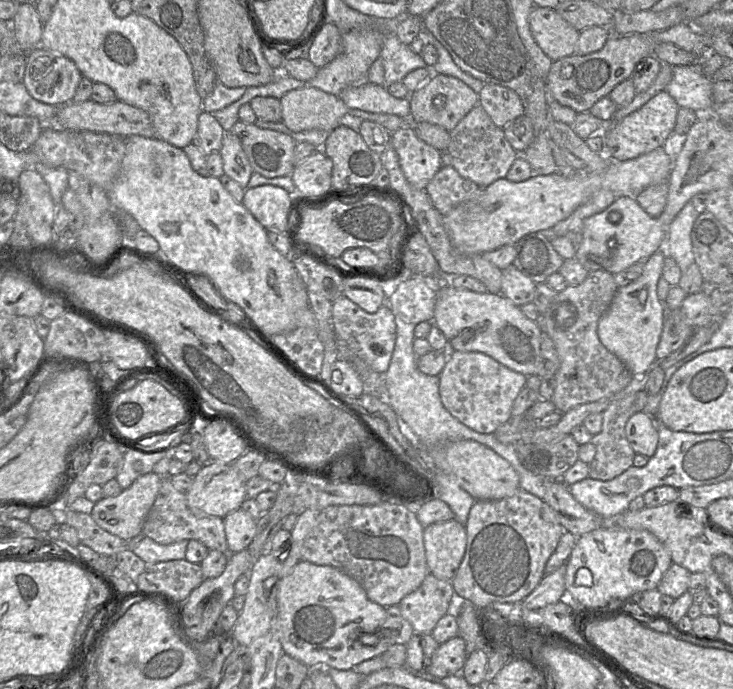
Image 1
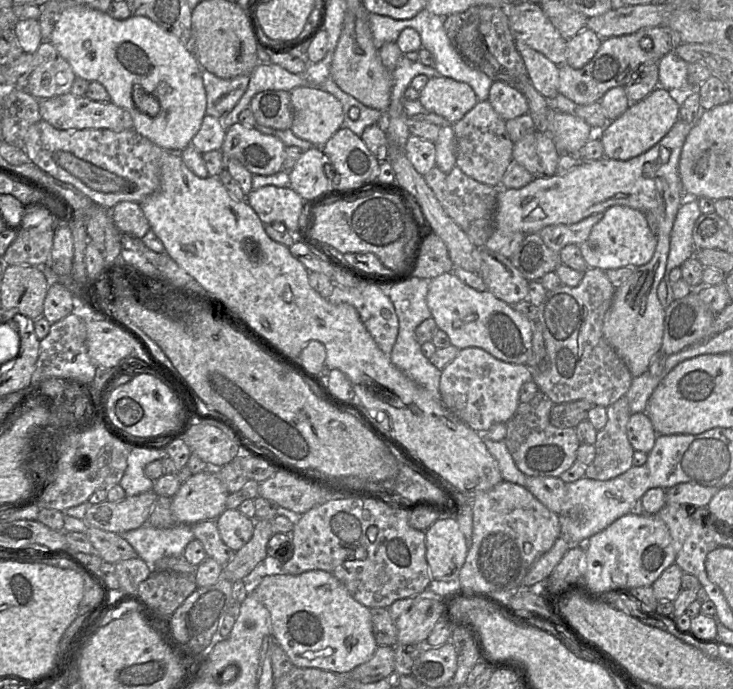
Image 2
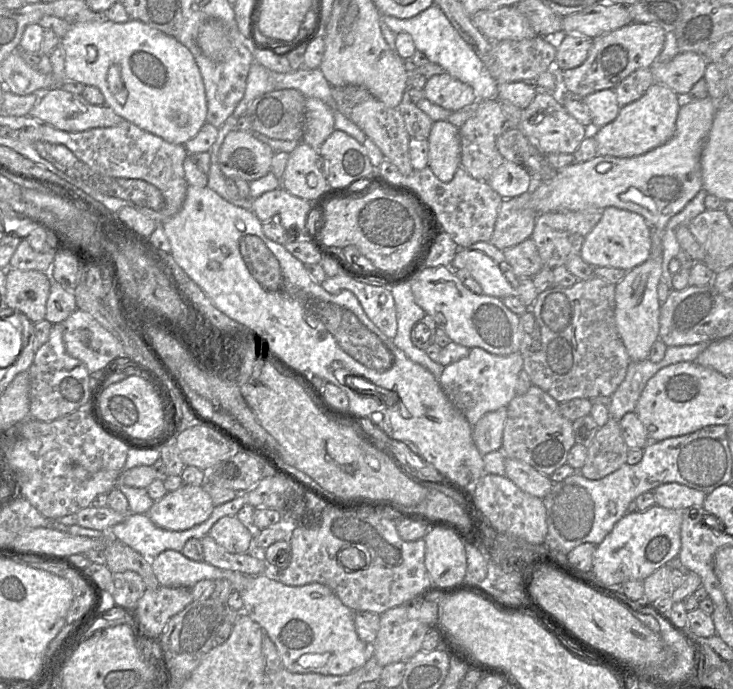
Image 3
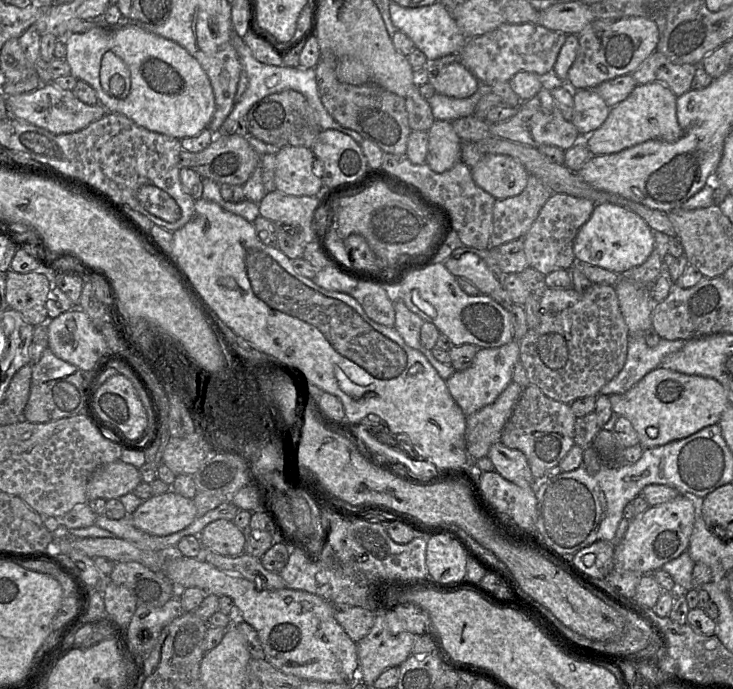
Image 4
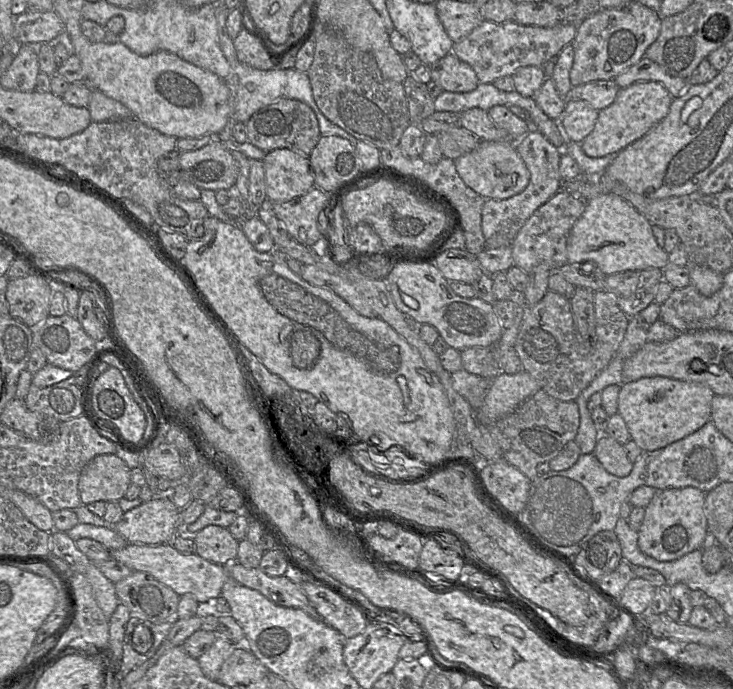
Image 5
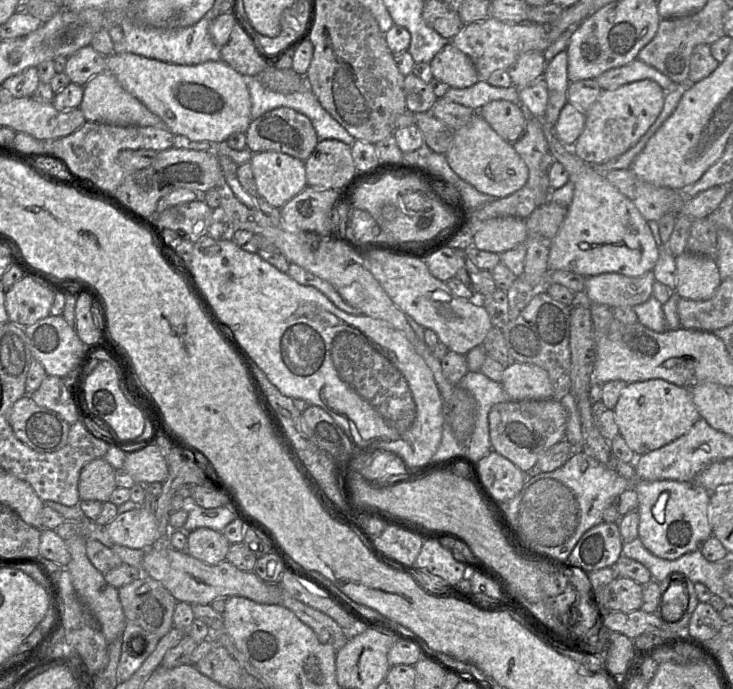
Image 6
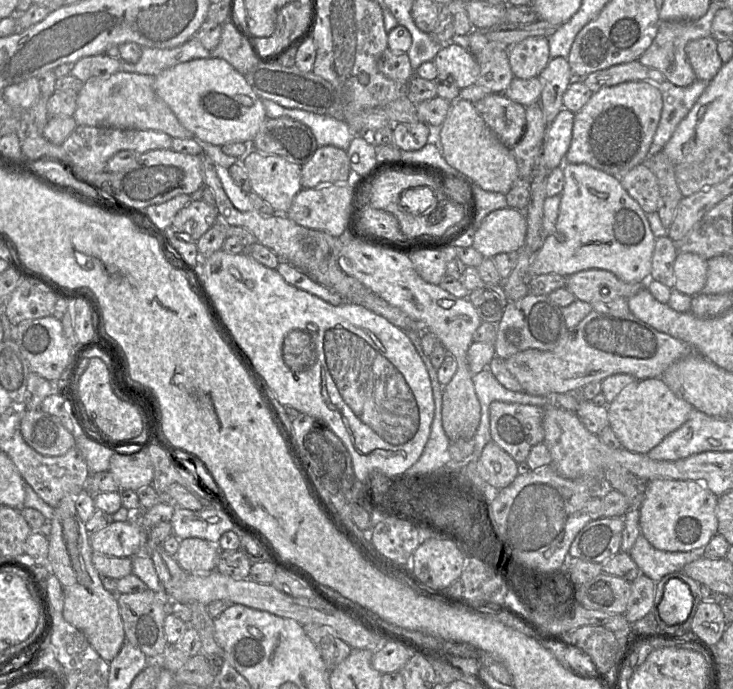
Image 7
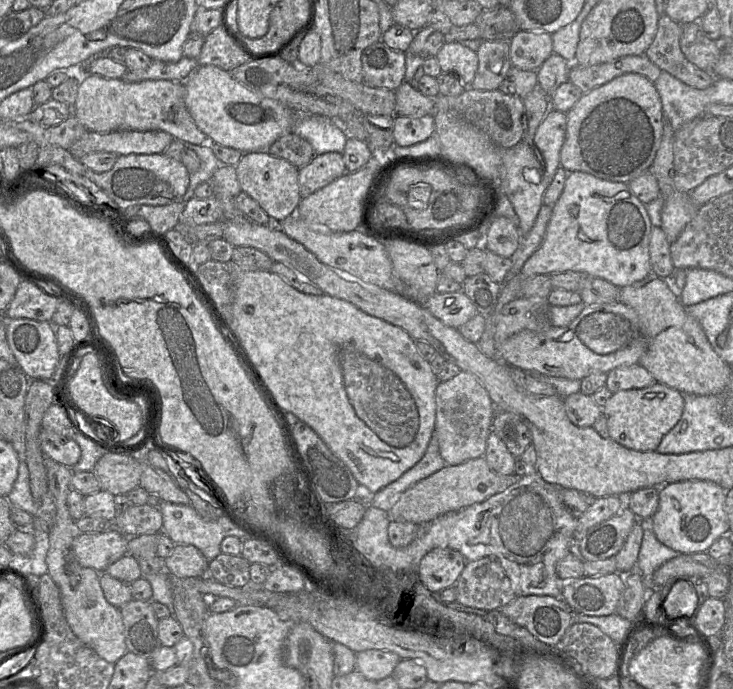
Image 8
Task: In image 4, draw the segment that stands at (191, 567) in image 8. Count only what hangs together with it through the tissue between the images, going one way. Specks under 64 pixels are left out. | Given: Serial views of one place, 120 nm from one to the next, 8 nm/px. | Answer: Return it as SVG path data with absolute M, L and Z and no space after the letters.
M217 519L207 524L199 534L202 547L224 556L244 553L245 534L232 520Z

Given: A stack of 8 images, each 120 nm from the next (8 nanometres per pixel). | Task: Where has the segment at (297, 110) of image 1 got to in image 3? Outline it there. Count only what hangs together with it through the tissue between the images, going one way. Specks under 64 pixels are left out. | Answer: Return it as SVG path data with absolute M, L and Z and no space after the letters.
M306 98L301 142L319 149L334 130L334 115L330 107L319 98Z

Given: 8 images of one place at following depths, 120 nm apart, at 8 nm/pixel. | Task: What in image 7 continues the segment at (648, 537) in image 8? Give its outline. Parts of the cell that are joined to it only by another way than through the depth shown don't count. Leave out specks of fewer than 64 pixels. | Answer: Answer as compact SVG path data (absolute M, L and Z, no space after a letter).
M640 534L629 551L629 555L637 564L641 573L654 582L658 582L665 575L681 572L686 564L702 556L702 553L658 550Z

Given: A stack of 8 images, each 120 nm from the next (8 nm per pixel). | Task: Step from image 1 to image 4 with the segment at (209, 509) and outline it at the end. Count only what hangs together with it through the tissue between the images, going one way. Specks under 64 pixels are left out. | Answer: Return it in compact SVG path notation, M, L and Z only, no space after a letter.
M168 491L144 500L131 518L136 528L166 536L189 526L197 518L197 508L193 499Z

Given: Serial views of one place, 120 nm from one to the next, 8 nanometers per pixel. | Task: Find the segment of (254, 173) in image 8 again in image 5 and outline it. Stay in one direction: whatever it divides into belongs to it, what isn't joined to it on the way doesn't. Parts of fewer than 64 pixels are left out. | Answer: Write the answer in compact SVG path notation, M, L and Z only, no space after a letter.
M287 148L275 149L263 159L269 203L301 197L315 187L308 156Z

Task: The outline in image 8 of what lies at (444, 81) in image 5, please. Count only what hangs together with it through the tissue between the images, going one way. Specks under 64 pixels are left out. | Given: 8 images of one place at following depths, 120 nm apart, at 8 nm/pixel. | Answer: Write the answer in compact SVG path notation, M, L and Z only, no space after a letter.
M457 41L446 42L435 58L444 73L456 74L465 86L470 86L478 70L477 52Z

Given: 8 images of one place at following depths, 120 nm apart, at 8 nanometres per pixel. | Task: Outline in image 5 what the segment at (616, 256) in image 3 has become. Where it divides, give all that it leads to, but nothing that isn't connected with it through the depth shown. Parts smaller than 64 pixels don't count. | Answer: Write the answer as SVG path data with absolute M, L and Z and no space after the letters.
M606 193L586 201L583 214L574 223L567 240L567 263L593 262L606 276L624 271L638 271L649 268L663 269L668 263L668 253L659 247L653 235L651 223L628 201L614 193Z

